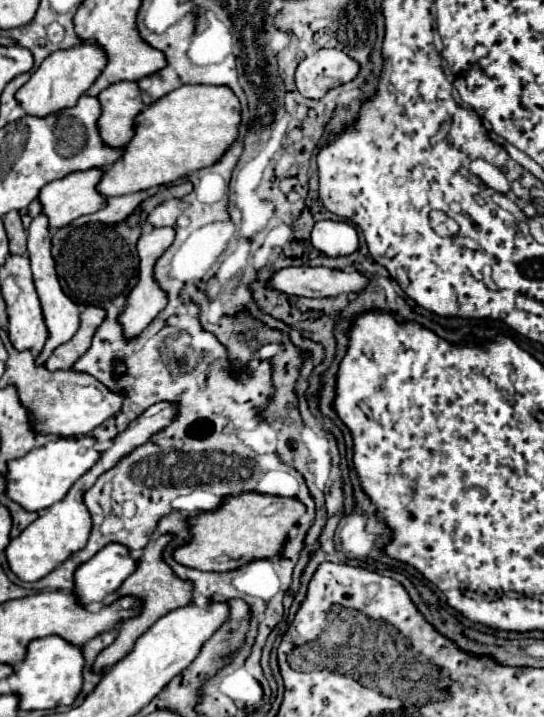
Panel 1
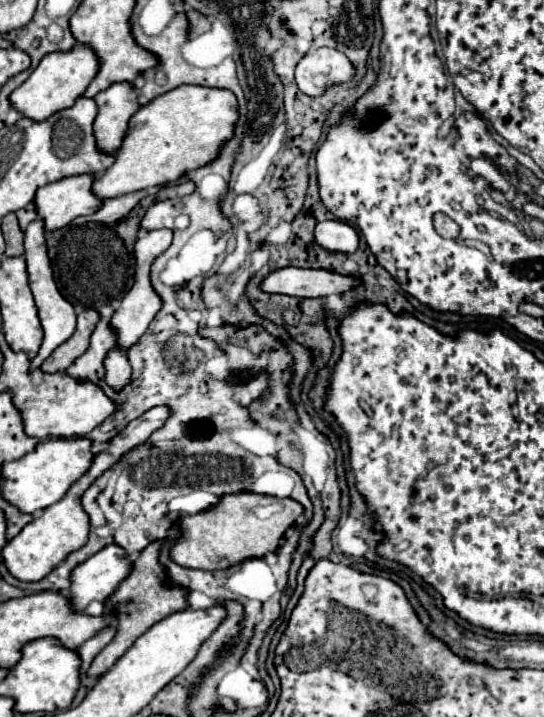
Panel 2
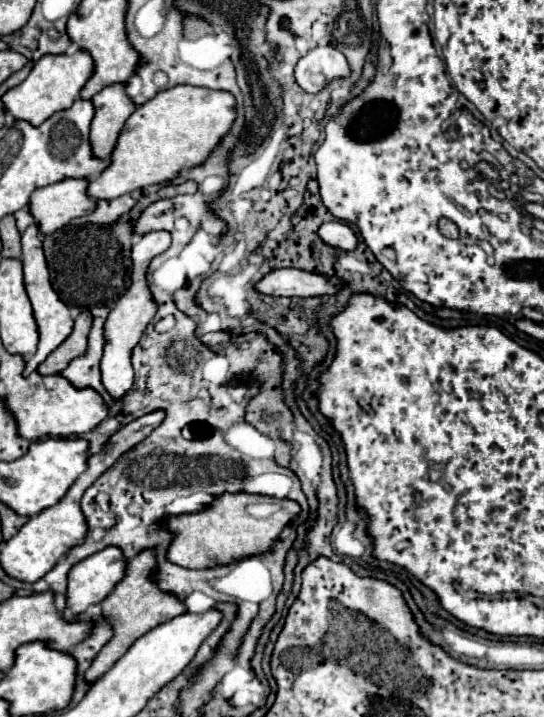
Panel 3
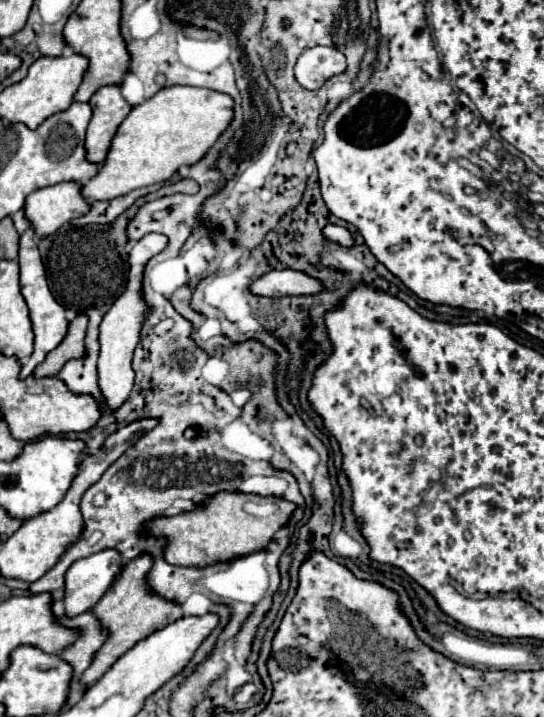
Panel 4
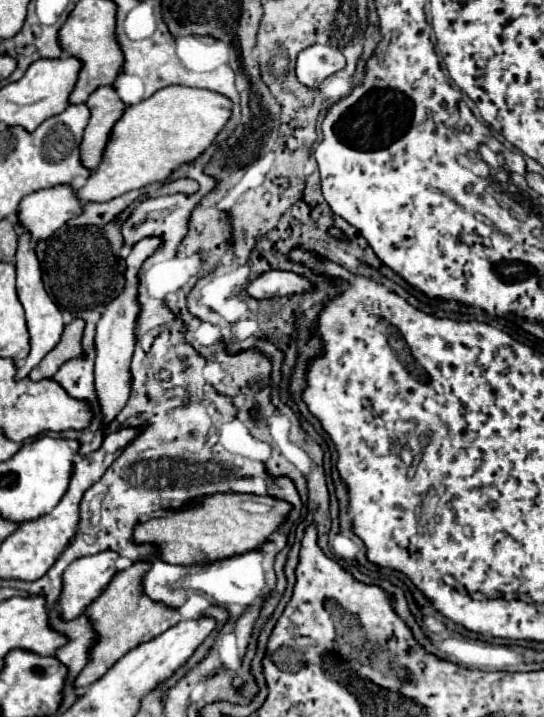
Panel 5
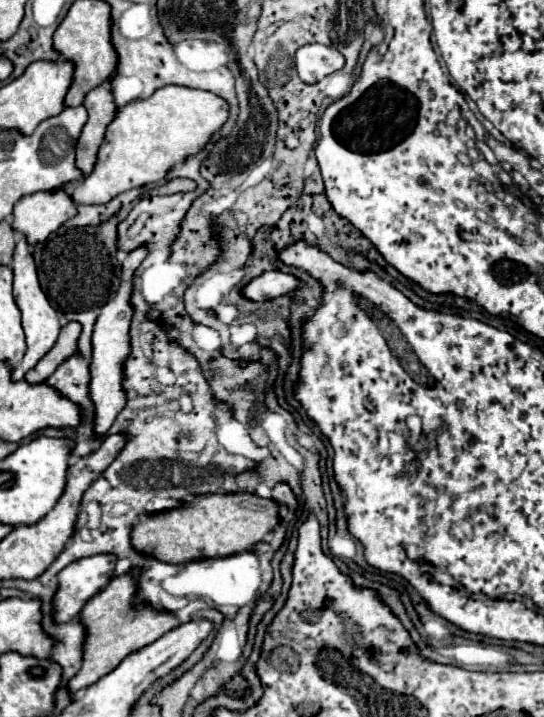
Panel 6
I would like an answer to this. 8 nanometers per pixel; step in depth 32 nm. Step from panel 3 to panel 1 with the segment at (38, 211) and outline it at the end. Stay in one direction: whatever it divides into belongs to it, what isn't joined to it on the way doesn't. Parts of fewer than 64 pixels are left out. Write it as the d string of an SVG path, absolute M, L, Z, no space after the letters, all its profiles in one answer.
M74 172L40 190L38 200L50 230L62 228L84 214L104 208L106 200L96 192L96 180L100 180L100 176L100 172Z

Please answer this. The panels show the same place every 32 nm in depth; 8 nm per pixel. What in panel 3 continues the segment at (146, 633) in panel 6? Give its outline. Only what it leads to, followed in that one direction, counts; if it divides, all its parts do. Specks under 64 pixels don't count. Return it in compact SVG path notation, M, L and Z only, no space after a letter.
M152 550L140 552L136 558L132 558L126 564L124 578L114 586L114 590L100 602L102 616L112 624L114 636L108 640L108 644L98 652L92 666L84 672L86 682L96 682L106 670L112 668L112 664L146 632L150 632L154 626L160 626L180 614L184 614L184 604L172 594L164 594L156 588L152 582L152 570L156 568L156 558Z

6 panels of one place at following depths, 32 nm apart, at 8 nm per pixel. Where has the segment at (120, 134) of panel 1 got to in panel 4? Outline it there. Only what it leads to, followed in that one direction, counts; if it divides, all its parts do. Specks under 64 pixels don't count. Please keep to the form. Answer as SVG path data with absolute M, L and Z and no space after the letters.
M118 86L100 88L98 92L92 94L88 104L92 106L92 120L86 130L84 150L86 150L86 160L98 166L104 162L108 144L116 134L116 124L124 120L124 116L128 114L128 108L132 106L120 96Z

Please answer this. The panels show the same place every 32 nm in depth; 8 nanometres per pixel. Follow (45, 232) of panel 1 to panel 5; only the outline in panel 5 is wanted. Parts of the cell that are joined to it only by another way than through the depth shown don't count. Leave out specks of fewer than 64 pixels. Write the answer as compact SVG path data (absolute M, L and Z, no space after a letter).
M28 232L18 236L18 250L16 250L14 266L16 266L16 294L24 308L26 328L28 328L28 336L30 336L30 352L26 356L24 366L20 366L14 376L16 380L22 380L56 346L56 340L60 340L60 332L64 330L64 320L62 320L60 308L56 308L56 304L52 304L50 296L44 290L44 284L40 280L40 264L36 260L36 252L34 252L34 242L28 240Z

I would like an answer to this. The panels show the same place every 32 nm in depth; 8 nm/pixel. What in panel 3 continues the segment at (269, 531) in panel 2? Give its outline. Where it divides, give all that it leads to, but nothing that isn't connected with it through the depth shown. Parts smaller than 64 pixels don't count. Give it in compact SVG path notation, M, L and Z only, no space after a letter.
M220 494L206 510L194 514L180 514L162 520L166 530L174 534L166 558L184 568L208 568L214 564L232 564L236 560L264 554L272 548L282 528L300 512L300 506L288 498L278 500L260 494Z

